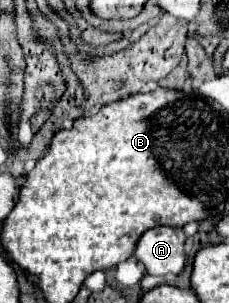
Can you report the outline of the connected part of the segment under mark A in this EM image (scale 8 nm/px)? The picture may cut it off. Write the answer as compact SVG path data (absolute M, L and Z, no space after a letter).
M155 226L141 236L135 248L135 258L145 264L147 274L151 276L179 274L187 262L183 250L185 240L187 236L181 228Z

